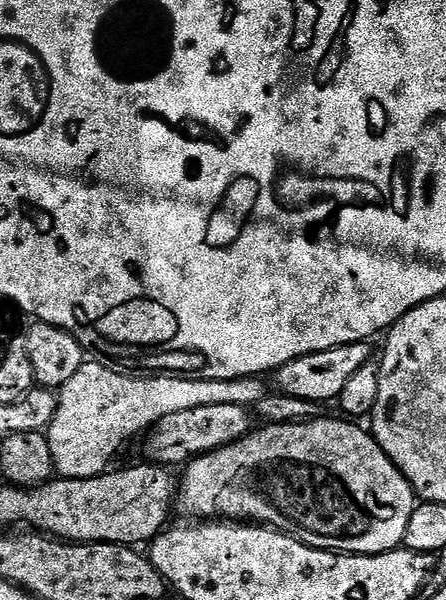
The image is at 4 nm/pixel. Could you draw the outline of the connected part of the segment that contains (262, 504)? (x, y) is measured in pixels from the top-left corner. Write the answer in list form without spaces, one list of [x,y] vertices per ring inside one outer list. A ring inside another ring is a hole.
[[[347,418],[319,419],[268,423],[256,432],[255,429],[248,431],[246,436],[232,444],[188,459],[182,469],[183,480],[181,476],[177,488],[178,507],[180,504],[191,518],[223,518],[228,512],[231,515],[228,517],[243,522],[267,522],[271,515],[275,515],[284,529],[304,537],[312,536],[307,538],[317,542],[318,547],[340,554],[375,556],[400,547],[405,538],[405,526],[409,526],[409,518],[417,503],[411,484],[379,449],[378,442],[366,427],[358,428],[355,425],[358,423]]]

